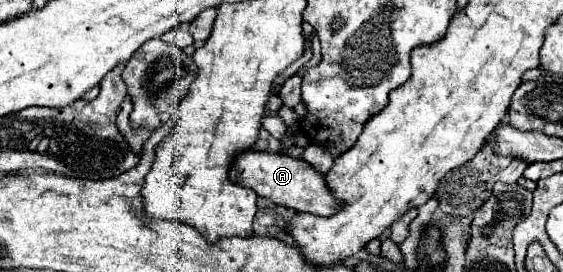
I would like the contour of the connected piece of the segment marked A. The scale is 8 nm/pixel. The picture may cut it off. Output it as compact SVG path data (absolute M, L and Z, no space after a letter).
M256 150L240 154L232 164L230 180L238 182L240 186L248 186L256 190L258 196L268 198L276 206L292 208L296 212L332 216L342 208L342 204L330 192L326 184L326 176L314 170L314 166L310 166L306 160L288 156L288 154L268 154L268 152L256 152Z

